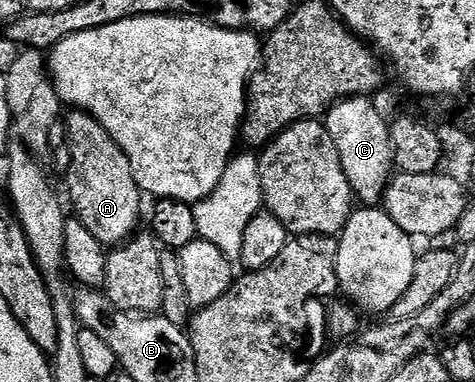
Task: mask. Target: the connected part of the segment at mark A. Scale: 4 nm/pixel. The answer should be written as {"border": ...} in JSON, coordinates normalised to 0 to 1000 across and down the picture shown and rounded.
{"border":[[[164,288],[143,296],[141,387],[149,395],[149,453],[141,461],[141,482],[149,490],[156,563],[204,634],[248,644],[276,623],[293,586],[297,505],[280,466],[276,427],[204,309]]]}

